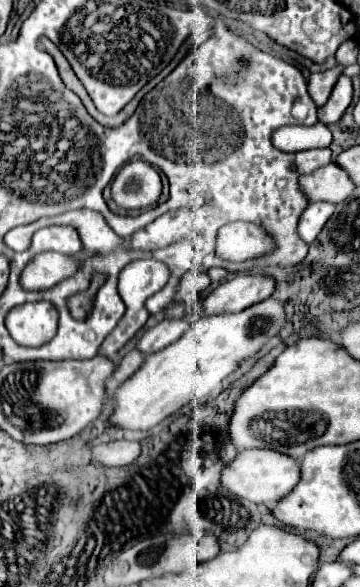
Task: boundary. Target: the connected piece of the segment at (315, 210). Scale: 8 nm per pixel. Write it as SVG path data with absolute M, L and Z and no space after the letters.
M328 202L308 204L308 208L304 208L304 212L302 212L300 224L296 228L296 234L300 236L300 240L304 240L306 244L312 244L312 240L316 240L316 236L324 228L326 220L332 216L334 208L336 206L328 204Z

